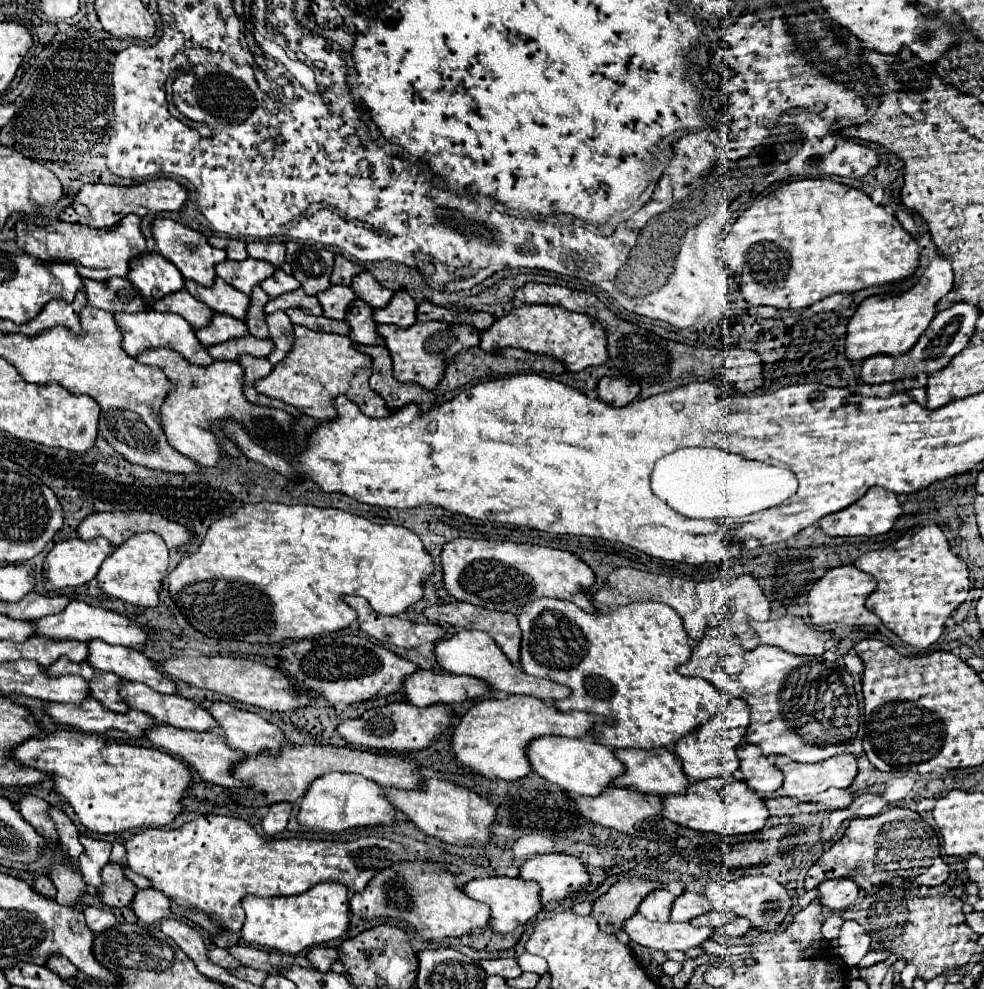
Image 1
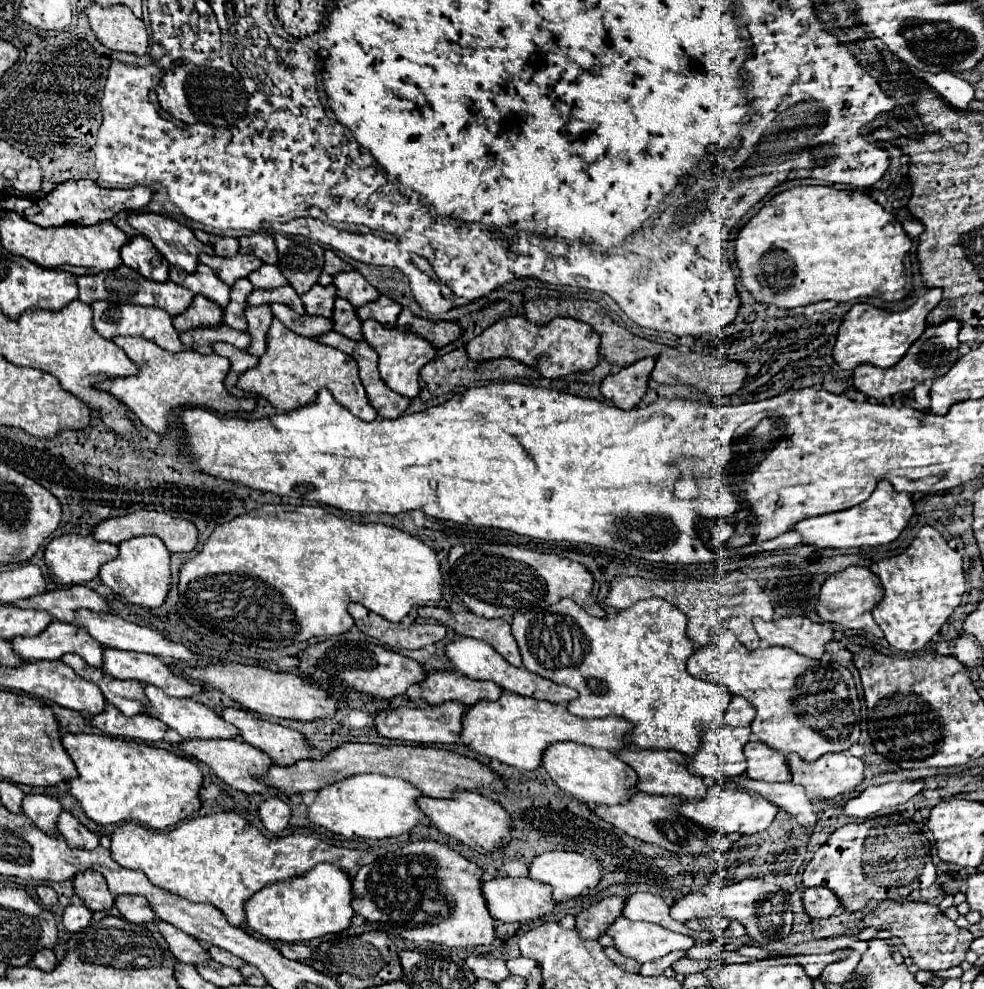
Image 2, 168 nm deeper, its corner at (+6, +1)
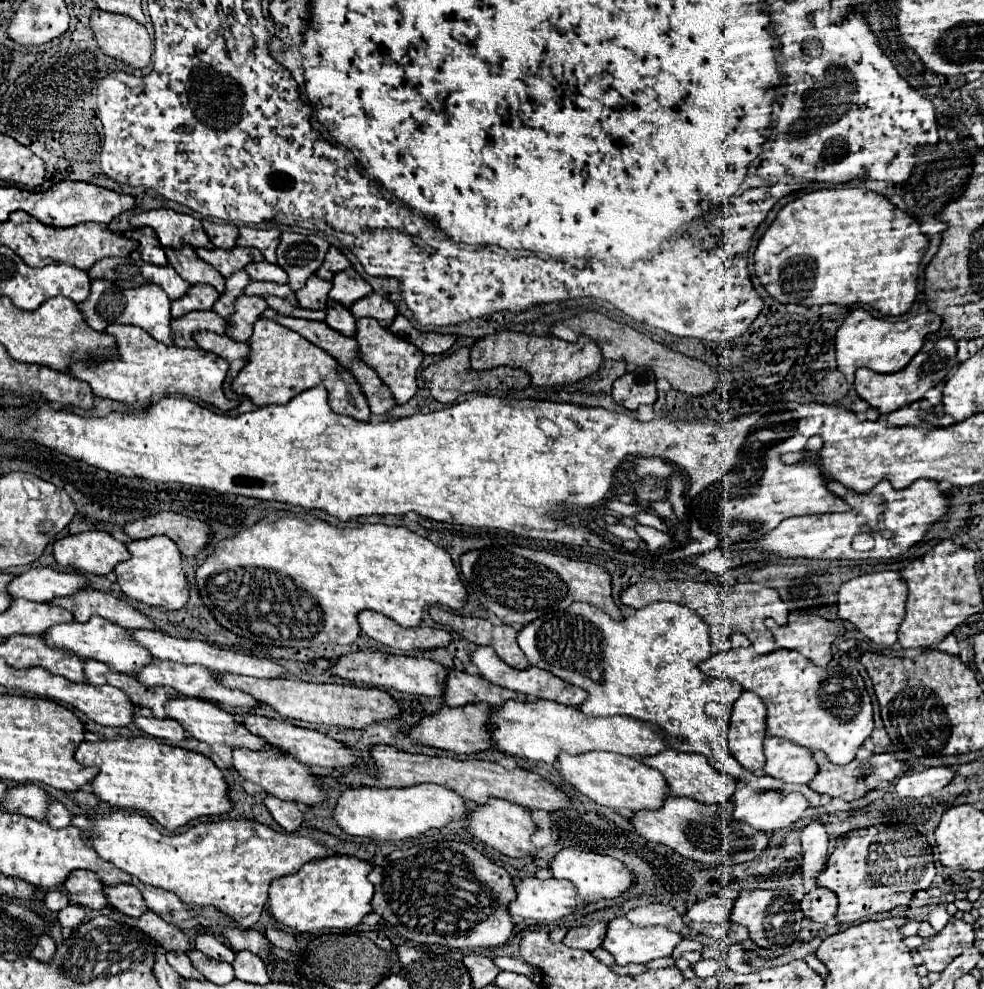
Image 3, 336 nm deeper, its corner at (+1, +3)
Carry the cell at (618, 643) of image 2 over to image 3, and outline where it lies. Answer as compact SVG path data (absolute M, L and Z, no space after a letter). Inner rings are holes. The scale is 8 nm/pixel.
M576 602L564 612L552 612L526 624L518 634L518 646L532 666L588 690L588 700L580 706L586 716L624 714L658 724L666 732L670 748L704 754L708 760L722 758L722 754L728 752L722 748L720 738L728 730L732 706L742 688L736 680L710 678L700 672L698 664L712 656L712 642L708 638L708 624L690 608L674 602L656 602L636 610L634 616L616 622L602 610Z

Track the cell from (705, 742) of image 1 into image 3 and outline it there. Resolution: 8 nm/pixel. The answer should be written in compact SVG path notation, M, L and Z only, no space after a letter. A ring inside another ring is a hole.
M742 692L732 710L728 728L730 752L750 772L766 764L764 738L766 738L766 704L754 692Z

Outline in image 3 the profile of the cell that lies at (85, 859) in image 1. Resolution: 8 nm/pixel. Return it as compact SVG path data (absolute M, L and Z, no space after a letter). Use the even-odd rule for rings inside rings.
M50 800L48 802L48 812L46 812L46 822L50 824L50 828L60 830L64 826L68 826L72 820L72 814L64 808L64 804L60 804L58 800Z

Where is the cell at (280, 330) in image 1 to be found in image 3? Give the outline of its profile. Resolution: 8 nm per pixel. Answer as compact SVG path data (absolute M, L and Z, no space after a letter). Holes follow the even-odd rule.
M238 296L234 302L234 314L226 320L226 336L248 342L248 338L252 336L252 326L266 306L268 304L260 296Z

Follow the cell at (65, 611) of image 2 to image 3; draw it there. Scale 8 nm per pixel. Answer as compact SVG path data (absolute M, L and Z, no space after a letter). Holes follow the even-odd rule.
M84 590L76 596L56 598L50 604L70 610L74 614L76 622L88 622L94 614L98 614L98 616L108 618L110 622L120 624L130 630L140 630L140 628L154 630L156 628L156 624L152 620L148 620L138 610L134 610L128 602L118 600L112 594L100 592L100 590Z

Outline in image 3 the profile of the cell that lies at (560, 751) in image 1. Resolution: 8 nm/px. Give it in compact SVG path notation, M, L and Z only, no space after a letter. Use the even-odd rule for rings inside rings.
M562 752L558 762L566 782L570 782L576 790L580 790L584 796L588 796L600 806L608 806L614 810L632 810L632 812L658 810L670 796L666 778L658 770L646 766L636 758L612 752L586 752L580 756Z

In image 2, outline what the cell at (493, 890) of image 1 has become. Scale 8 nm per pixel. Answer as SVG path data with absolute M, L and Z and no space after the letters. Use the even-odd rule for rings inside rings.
M493 878L481 884L483 884L481 892L487 902L487 910L491 918L497 922L527 922L545 916L555 908L555 900L551 898L551 888L531 878Z

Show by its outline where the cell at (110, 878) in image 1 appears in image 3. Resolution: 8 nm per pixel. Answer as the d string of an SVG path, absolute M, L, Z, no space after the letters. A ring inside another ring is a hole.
M74 870L72 874L68 874L64 890L80 906L88 906L94 910L102 910L108 906L108 898L102 894L100 880L96 880L96 874L88 870Z

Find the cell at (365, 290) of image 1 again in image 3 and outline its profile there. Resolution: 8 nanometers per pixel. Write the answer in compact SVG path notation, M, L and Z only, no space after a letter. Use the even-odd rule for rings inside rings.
M346 268L342 272L336 272L336 276L332 280L330 298L336 300L338 304L350 308L356 300L368 296L370 292L372 292L370 284L364 282L354 268Z

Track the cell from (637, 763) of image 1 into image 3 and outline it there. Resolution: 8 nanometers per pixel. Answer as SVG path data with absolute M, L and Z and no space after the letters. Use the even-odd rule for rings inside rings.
M668 748L660 754L644 758L644 764L652 766L664 774L670 794L674 794L674 796L688 796L702 804L724 804L724 802L732 800L732 796L736 792L736 778L710 766L706 756L702 756L702 754L684 754L684 752Z

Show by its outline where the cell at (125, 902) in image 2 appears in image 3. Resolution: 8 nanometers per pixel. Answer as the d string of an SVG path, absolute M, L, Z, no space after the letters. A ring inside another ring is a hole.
M116 884L116 886L104 886L104 894L108 896L110 906L120 910L126 916L142 916L148 908L138 892L138 888L128 886L128 884Z

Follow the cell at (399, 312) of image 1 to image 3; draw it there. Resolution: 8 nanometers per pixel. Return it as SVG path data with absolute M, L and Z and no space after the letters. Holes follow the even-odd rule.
M374 292L360 298L360 300L356 300L350 306L350 312L352 312L354 318L364 318L364 316L374 318L374 320L378 320L378 324L382 328L388 328L392 324L392 320L396 318L396 314L398 314L390 300L386 300L380 294L374 294Z

